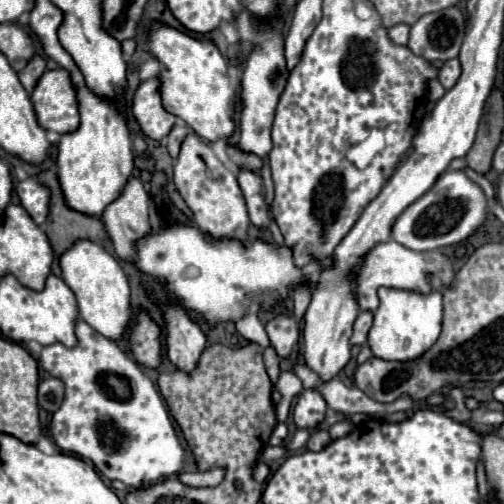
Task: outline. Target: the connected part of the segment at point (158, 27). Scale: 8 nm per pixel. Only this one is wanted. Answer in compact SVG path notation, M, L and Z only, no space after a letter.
M153 24L151 26L151 38L149 38L153 56L159 60L161 66L161 98L167 112L179 116L185 120L185 124L205 142L213 144L223 138L231 138L235 134L235 90L229 82L229 66L227 60L221 56L215 44L197 40L185 32L179 32L175 28L169 28L165 24Z

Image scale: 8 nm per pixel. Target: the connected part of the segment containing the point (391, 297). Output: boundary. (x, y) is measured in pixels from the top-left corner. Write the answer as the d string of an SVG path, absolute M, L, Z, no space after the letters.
M381 288L379 290L379 308L375 310L373 328L369 330L367 346L371 348L375 358L381 360L417 360L421 358L439 338L441 334L441 292L433 290L431 294L413 294L405 290Z

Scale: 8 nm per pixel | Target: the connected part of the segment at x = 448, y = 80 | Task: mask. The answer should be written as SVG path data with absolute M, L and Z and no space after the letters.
M457 58L445 62L443 68L439 70L439 82L443 84L443 88L453 88L457 84L459 76L461 76L461 64Z

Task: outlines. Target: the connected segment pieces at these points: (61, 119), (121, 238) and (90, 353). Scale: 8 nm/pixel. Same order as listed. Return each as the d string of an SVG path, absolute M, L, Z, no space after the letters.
M47 70L37 82L31 94L31 102L37 120L45 130L53 130L59 134L69 134L77 130L81 122L79 100L69 70Z
M137 178L129 180L121 198L105 208L101 216L119 260L137 260L137 242L151 234L149 196Z
M79 320L75 330L79 340L75 348L53 344L41 354L43 368L51 374L59 372L57 378L65 384L65 400L51 418L55 444L63 452L91 460L105 478L121 480L129 488L177 476L187 462L187 452L153 382L115 342L97 334L87 322Z

